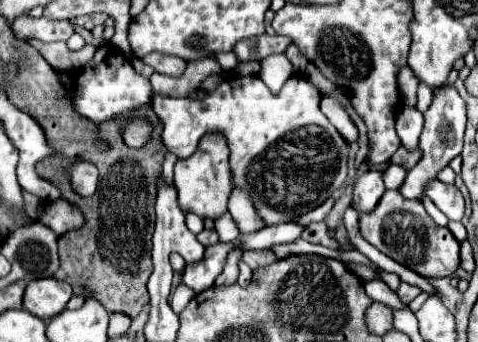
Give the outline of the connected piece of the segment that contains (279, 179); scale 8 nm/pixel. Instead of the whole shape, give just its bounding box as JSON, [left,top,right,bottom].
[151,75,347,225]

